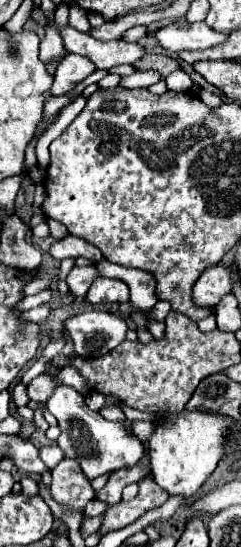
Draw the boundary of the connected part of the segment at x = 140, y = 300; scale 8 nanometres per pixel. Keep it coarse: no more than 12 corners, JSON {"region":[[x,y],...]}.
{"region":[[109,260],[95,264],[101,276],[125,280],[131,304],[151,310],[157,304],[155,278]]}

